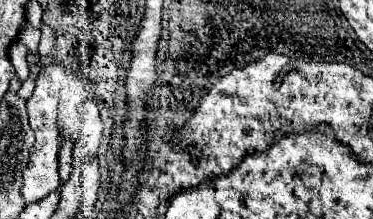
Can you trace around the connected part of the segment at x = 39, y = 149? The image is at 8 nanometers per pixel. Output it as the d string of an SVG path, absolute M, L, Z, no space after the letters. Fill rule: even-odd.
M47 57L43 61L43 69L35 81L33 95L27 99L27 113L29 113L29 125L35 133L35 145L29 151L29 163L23 171L23 185L21 185L21 197L25 203L35 203L43 197L47 197L51 191L59 187L59 175L57 175L57 153L59 153L59 129L57 129L57 103L59 103L59 91L63 83L63 67L53 61L53 57Z

